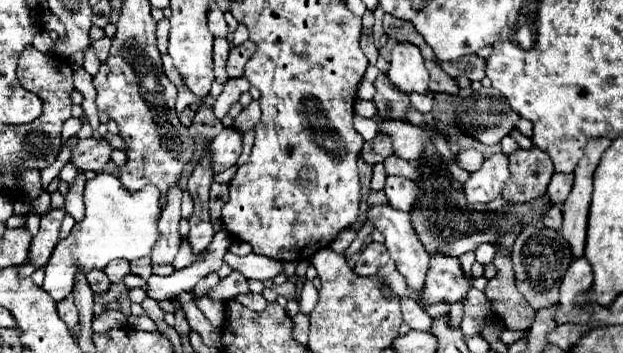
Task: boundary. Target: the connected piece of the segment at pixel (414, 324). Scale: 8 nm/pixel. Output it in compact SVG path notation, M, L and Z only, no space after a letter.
M401 296L401 312L403 312L403 320L409 324L409 328L425 330L425 332L431 330L433 318L427 312L423 312L413 298Z

